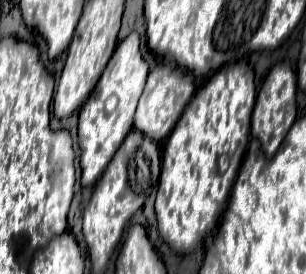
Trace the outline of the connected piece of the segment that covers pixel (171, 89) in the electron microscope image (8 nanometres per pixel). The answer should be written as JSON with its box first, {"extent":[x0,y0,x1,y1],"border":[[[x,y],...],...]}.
{"extent":[134,62,196,142],"border":[[[162,62],[154,70],[150,70],[150,74],[148,74],[144,94],[138,102],[134,128],[138,132],[142,132],[144,136],[150,136],[154,142],[166,140],[170,136],[174,124],[178,122],[178,116],[184,112],[186,104],[194,96],[194,92],[196,92],[196,84],[194,84],[194,78],[190,74],[184,74],[184,70],[180,70],[172,62]]]}

